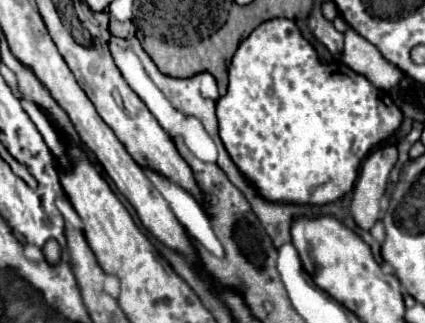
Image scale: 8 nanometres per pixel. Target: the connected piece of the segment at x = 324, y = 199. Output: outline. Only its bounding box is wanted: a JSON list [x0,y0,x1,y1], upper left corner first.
[216,19,402,205]

